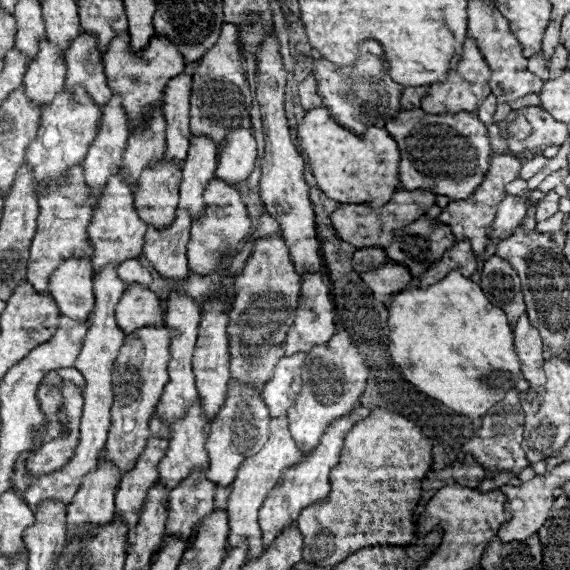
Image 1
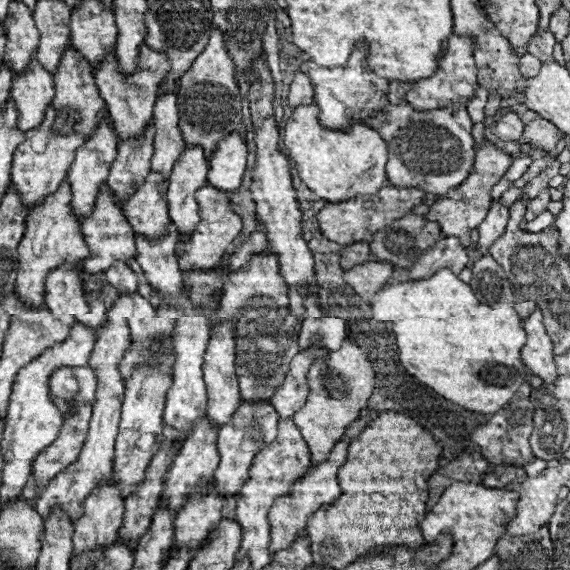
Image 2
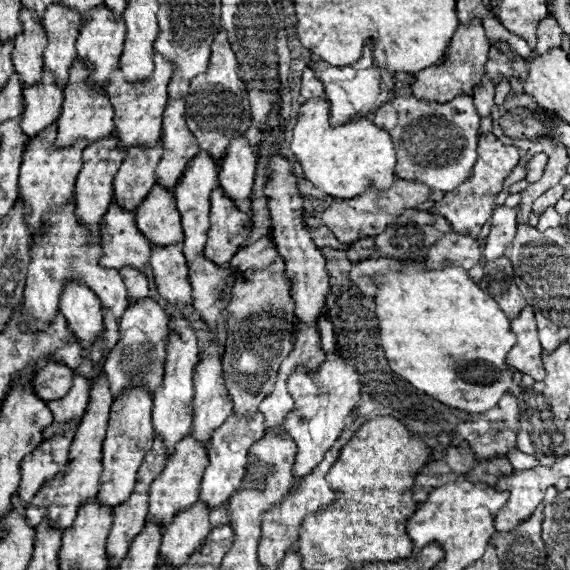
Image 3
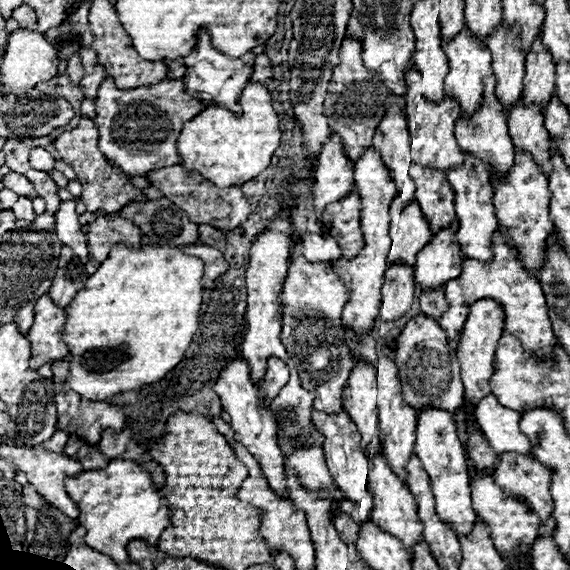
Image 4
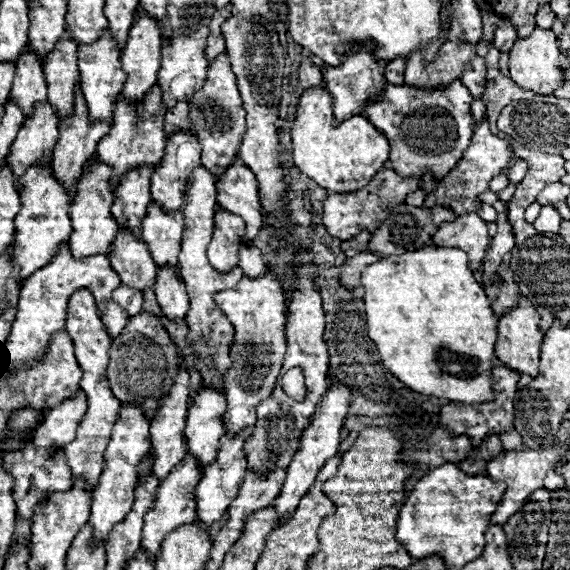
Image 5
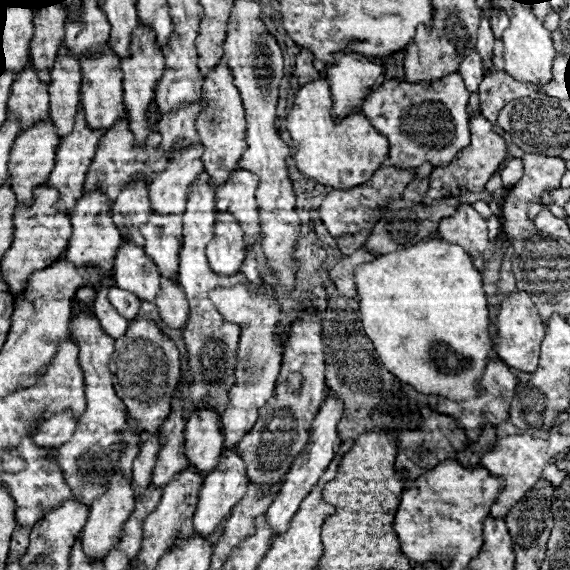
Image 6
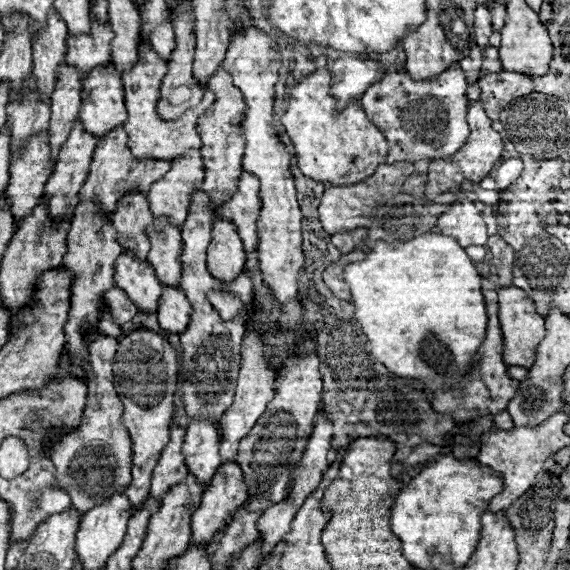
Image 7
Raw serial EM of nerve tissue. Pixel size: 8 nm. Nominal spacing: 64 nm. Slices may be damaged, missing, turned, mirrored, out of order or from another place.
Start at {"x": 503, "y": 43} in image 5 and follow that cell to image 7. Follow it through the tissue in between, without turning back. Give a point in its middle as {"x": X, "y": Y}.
{"x": 498, "y": 13}

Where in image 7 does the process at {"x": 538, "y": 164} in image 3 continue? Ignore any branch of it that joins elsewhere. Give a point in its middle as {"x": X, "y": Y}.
{"x": 511, "y": 170}

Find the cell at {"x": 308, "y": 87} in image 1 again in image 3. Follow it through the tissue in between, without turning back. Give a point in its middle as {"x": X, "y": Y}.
{"x": 311, "y": 88}

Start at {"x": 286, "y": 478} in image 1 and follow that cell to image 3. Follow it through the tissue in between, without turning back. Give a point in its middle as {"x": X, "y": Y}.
{"x": 282, "y": 527}

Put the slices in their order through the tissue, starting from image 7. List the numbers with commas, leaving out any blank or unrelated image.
7, 6, 5, 4, 3, 2, 1

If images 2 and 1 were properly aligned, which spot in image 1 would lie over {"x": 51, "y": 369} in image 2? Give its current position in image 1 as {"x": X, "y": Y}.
{"x": 41, "y": 370}

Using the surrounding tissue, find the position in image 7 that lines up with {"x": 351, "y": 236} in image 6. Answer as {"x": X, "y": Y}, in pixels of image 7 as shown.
{"x": 351, "y": 236}

